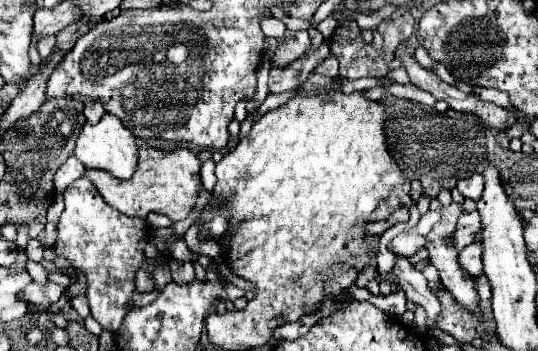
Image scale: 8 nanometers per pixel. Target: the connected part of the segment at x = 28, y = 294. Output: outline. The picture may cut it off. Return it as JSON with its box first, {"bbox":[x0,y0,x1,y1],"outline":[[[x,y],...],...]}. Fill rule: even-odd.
{"bbox":[24,281,64,313],"outline":[[[32,281],[32,283],[26,287],[26,291],[24,291],[24,299],[26,299],[28,303],[36,305],[34,313],[42,313],[48,305],[52,305],[52,303],[56,303],[56,301],[60,299],[62,291],[64,291],[64,287],[60,287],[60,285],[52,283],[52,281],[48,281],[46,285],[40,285],[40,283]]]}

